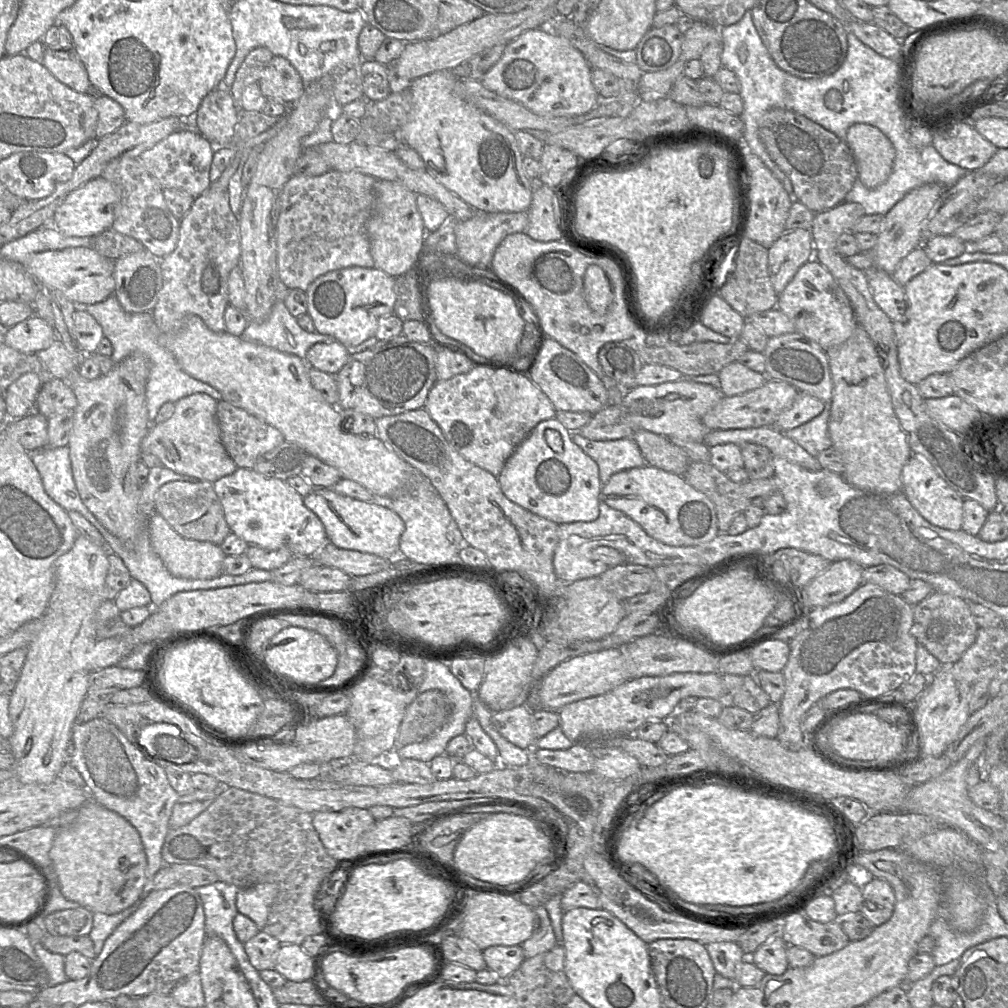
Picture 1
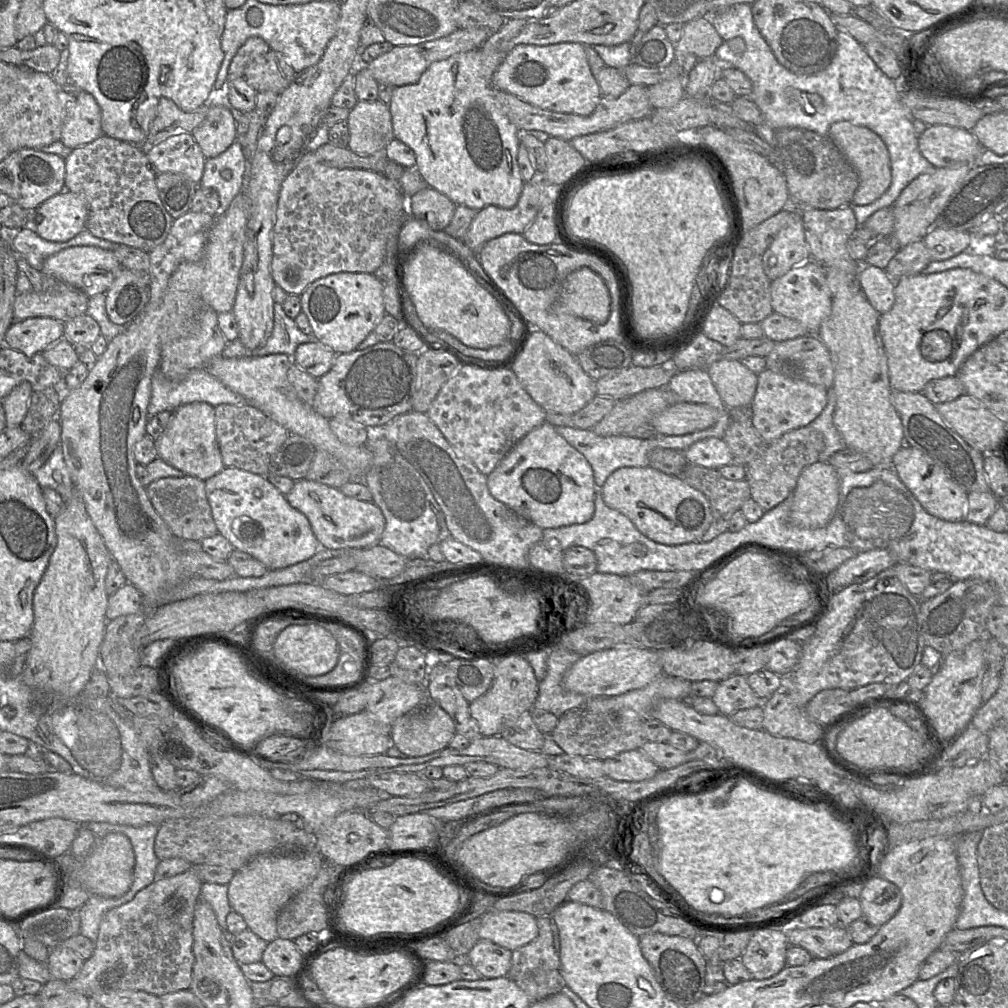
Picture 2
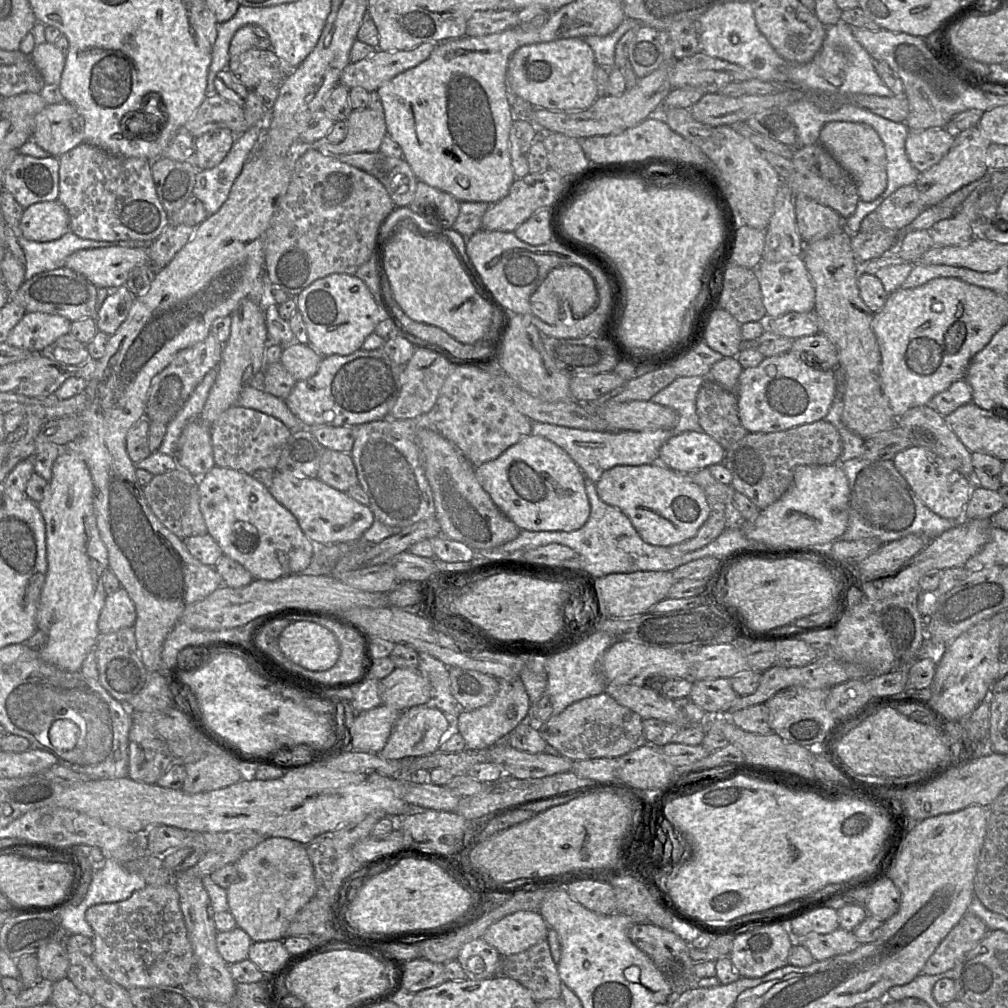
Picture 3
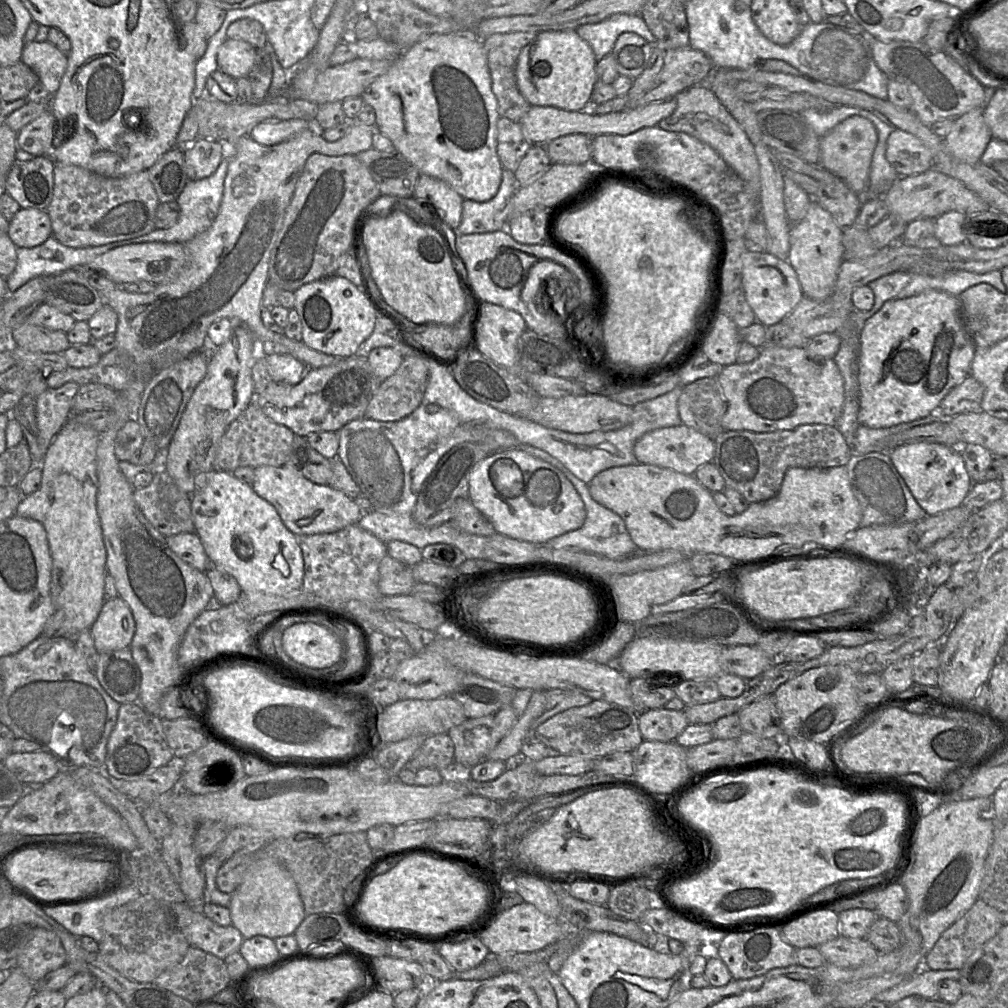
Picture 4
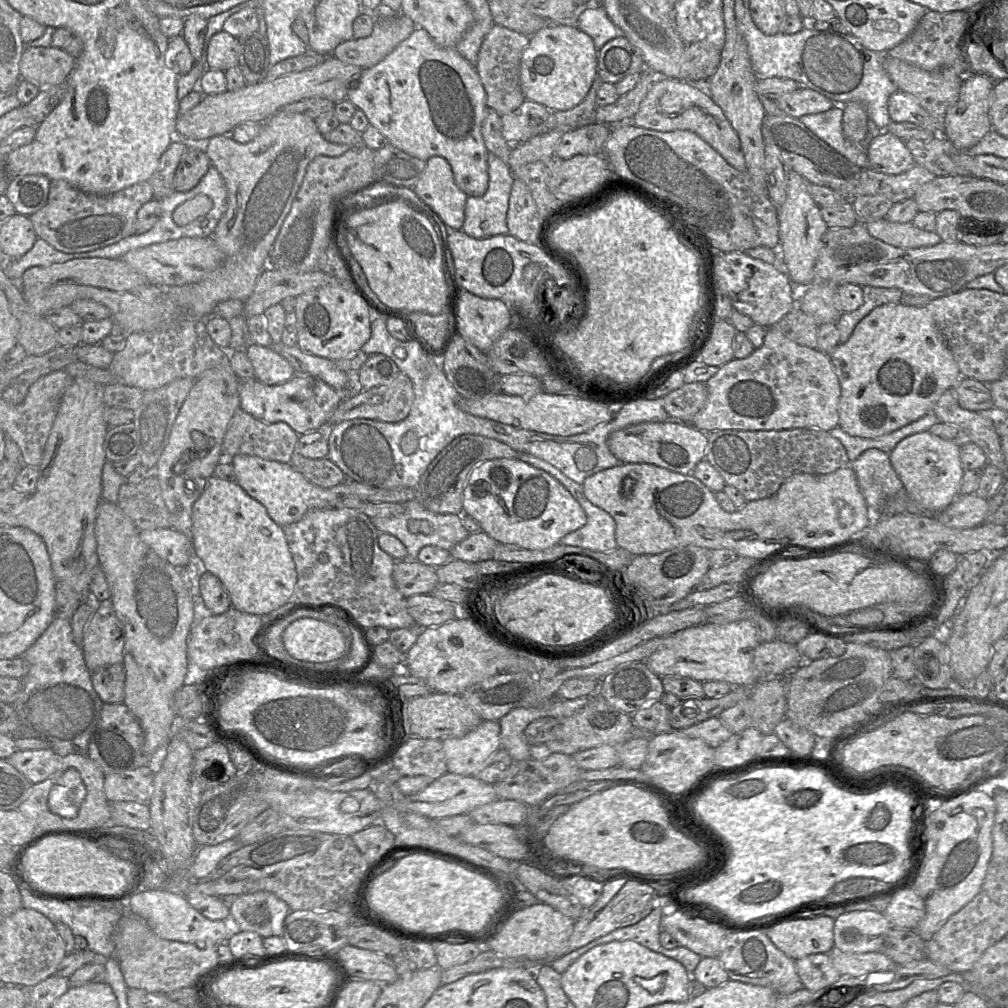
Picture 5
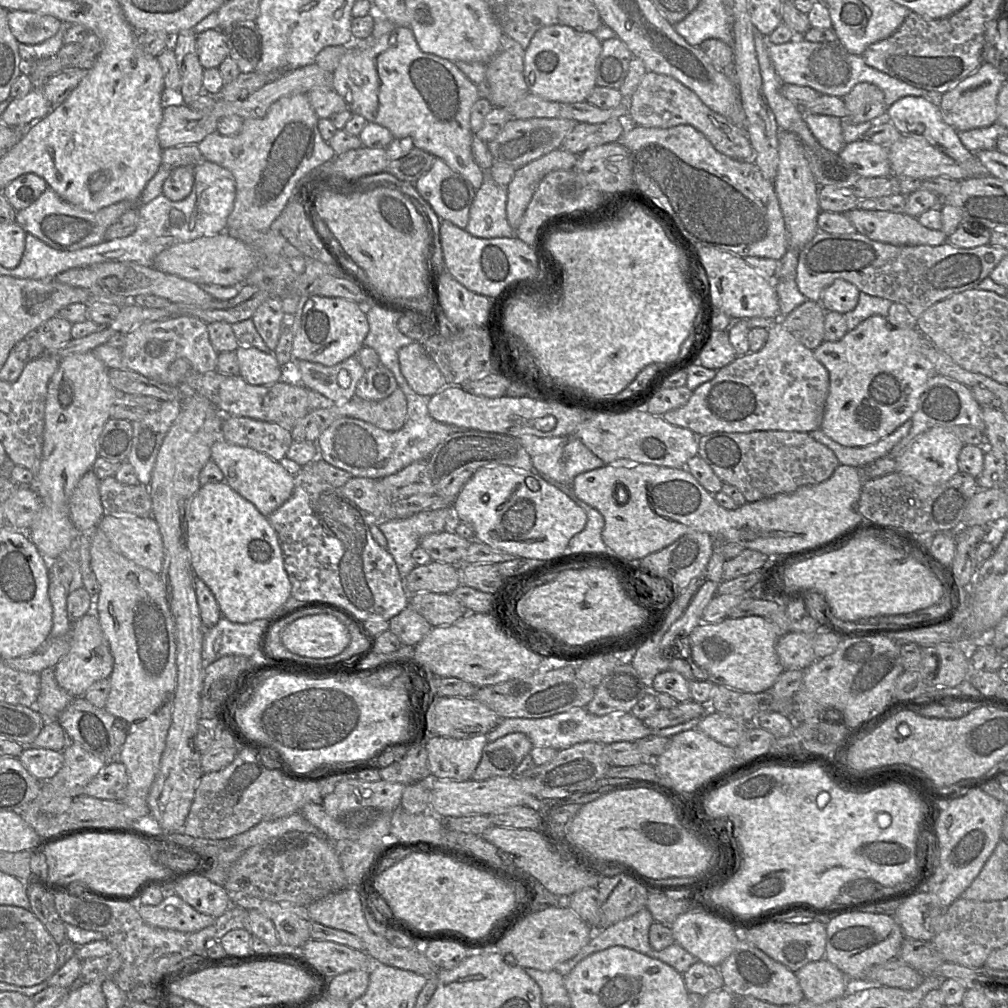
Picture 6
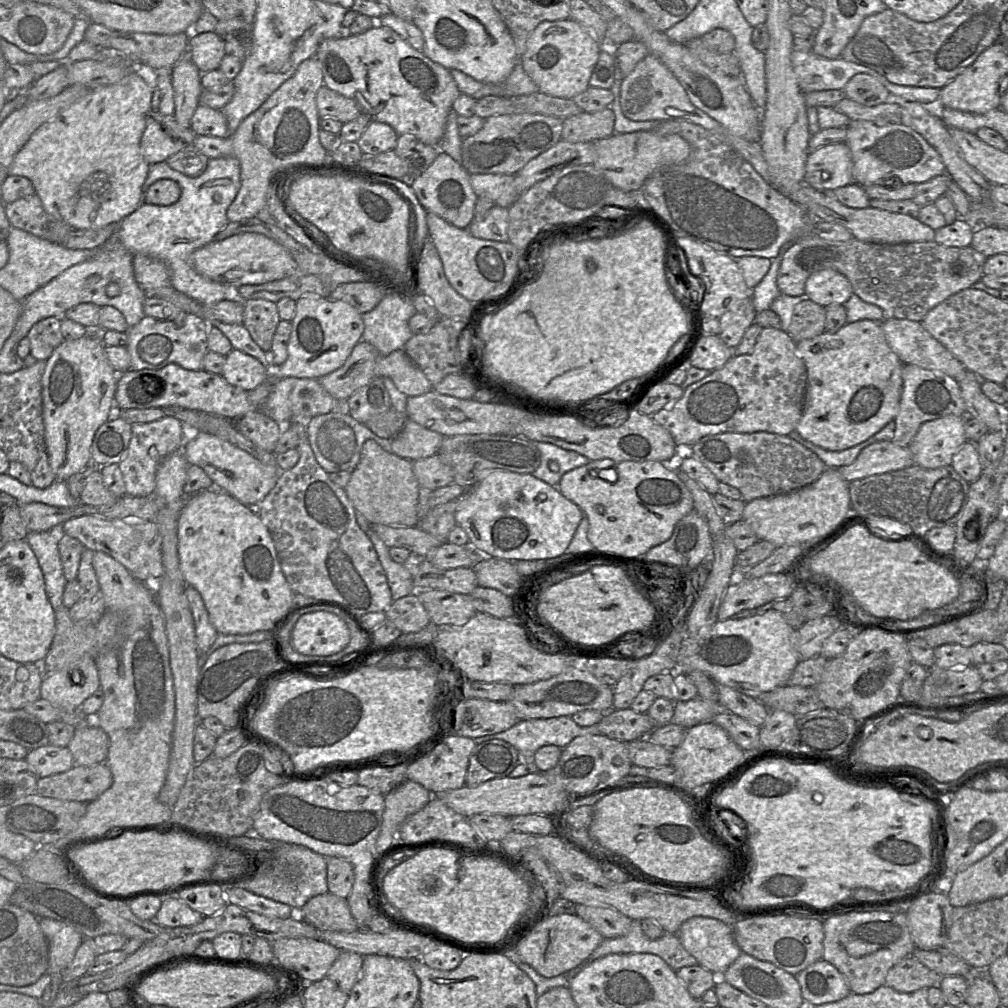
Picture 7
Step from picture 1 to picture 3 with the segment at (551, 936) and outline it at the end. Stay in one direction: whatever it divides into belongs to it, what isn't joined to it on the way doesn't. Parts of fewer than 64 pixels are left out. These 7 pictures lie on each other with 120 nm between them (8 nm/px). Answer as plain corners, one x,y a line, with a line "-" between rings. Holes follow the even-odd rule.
547,938
520,953
501,956
502,973
521,983
538,1003
561,997
561,980

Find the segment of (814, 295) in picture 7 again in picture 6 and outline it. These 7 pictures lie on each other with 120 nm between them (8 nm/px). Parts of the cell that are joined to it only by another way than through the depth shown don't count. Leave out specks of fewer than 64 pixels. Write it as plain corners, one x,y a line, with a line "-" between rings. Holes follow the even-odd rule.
837,279
823,290
820,303
826,312
845,314
856,307
859,294
860,290
854,284

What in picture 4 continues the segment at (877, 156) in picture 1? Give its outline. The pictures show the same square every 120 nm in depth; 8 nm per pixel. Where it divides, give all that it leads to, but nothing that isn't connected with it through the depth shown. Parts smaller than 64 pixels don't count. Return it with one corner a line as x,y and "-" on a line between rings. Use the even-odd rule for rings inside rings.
850,116
821,137
819,164
842,179
857,195
864,195
869,188
870,167
877,139
877,131
871,121
862,116

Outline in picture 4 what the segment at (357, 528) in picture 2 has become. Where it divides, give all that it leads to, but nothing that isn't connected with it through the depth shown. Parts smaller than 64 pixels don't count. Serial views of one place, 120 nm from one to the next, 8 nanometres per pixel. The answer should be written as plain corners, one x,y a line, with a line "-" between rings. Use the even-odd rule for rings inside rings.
259,466
254,468
254,475
252,489
275,507
284,525
295,535
337,532
357,524
362,516
354,499
342,491
313,483
285,466

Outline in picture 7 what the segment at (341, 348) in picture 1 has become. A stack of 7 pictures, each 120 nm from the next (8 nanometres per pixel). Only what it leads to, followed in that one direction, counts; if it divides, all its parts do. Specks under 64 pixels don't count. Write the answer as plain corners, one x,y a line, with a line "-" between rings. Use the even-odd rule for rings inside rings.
236,349
226,355
221,375
233,386
254,390
269,379
269,369
258,359

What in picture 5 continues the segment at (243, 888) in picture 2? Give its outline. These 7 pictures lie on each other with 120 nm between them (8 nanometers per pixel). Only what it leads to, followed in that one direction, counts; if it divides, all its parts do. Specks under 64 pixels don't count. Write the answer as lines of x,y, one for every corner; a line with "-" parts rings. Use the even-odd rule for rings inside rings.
258,891
239,895
229,907
231,936
237,931
251,931
262,938
282,936
284,921
292,911
277,895

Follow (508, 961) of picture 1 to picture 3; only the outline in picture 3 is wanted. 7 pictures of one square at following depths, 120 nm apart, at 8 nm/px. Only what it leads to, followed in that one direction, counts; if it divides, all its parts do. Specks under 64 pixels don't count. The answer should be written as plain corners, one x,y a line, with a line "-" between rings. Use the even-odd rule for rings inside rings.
483,938
463,945
456,960
461,964
467,979
482,980
493,977
497,970
499,952

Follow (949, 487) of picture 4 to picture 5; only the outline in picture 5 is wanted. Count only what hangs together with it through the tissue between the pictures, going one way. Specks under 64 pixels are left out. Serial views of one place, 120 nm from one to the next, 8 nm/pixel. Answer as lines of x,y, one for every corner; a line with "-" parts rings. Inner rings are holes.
929,431
906,437
889,453
891,464
902,481
908,496
923,508
941,512
959,496
964,475
960,447

